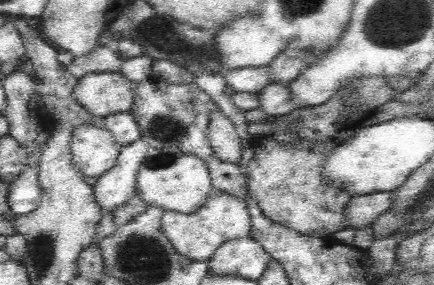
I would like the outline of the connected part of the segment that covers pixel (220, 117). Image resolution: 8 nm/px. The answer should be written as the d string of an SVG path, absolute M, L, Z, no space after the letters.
M223 110L212 114L208 130L208 140L214 154L222 162L236 165L242 156L242 140L235 129L235 124L225 117Z

